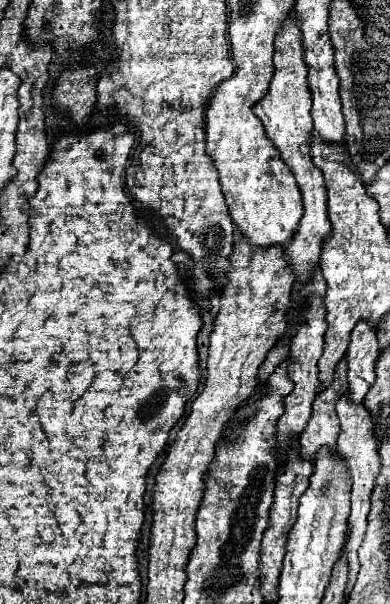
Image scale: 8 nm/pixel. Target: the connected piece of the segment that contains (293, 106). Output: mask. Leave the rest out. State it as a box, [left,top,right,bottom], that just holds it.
[255,17,329,283]

